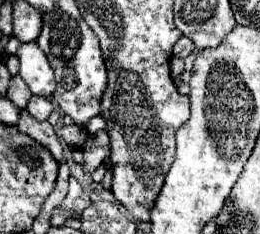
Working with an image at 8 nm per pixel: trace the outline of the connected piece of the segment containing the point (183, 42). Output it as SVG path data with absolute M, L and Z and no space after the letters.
M181 37L179 39L179 47L175 47L173 49L173 55L175 57L181 57L181 59L185 59L189 53L193 53L195 51L195 45L193 45L193 41L189 41L187 37Z

